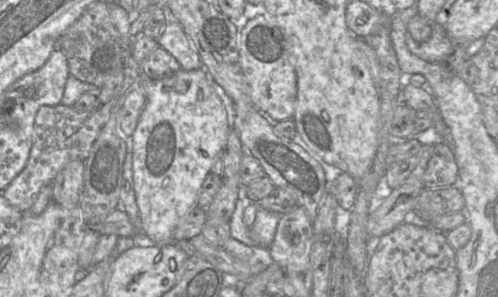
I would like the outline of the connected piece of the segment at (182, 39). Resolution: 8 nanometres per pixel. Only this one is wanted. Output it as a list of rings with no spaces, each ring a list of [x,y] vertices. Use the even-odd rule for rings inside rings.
[[[168,21],[163,34],[156,41],[178,61],[181,69],[197,70],[203,67],[197,50],[177,21]]]

